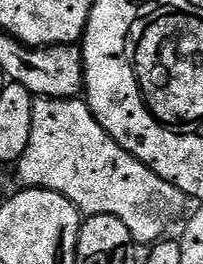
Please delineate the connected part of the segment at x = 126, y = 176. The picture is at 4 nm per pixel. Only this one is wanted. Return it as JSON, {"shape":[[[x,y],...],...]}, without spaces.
{"shape":[[[38,98],[35,101],[32,108],[32,136],[28,136],[28,148],[24,148],[24,156],[16,163],[16,170],[23,187],[56,192],[68,199],[77,208],[79,215],[107,214],[124,220],[124,224],[128,224],[128,232],[132,232],[134,241],[138,244],[159,241],[169,231],[166,229],[178,217],[181,219],[187,213],[186,194],[156,176],[156,172],[136,160],[136,156],[124,152],[124,148],[120,148],[120,144],[116,144],[116,140],[112,140],[112,136],[108,136],[104,128],[100,128],[85,100]]]}

